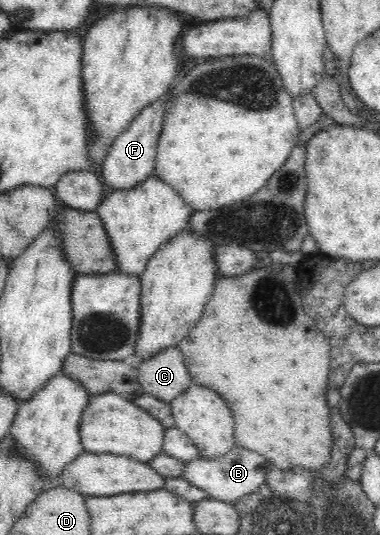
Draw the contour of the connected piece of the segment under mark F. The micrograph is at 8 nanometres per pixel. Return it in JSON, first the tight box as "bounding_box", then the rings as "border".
{"bounding_box":[100,92,169,191],"border":[[[169,92],[165,93],[149,108],[141,110],[133,122],[112,142],[108,155],[100,171],[103,176],[103,186],[110,191],[124,191],[141,184],[154,172],[154,162],[157,152],[157,138],[161,136],[161,124],[169,106]]]}

